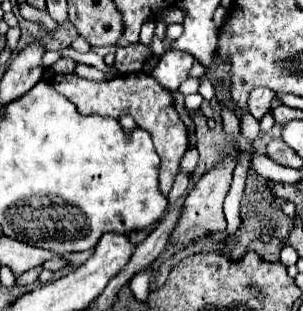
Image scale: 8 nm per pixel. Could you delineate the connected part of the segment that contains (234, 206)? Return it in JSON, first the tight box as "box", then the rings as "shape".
{"box":[224,151,250,237],"shape":[[[240,151],[240,157],[238,157],[238,165],[236,165],[236,171],[234,171],[234,181],[232,181],[232,187],[224,199],[224,215],[226,215],[226,221],[228,221],[228,235],[234,237],[242,219],[240,219],[240,199],[242,199],[242,193],[244,193],[244,183],[246,183],[246,175],[248,175],[248,167],[250,167],[250,155],[246,151]]]}

